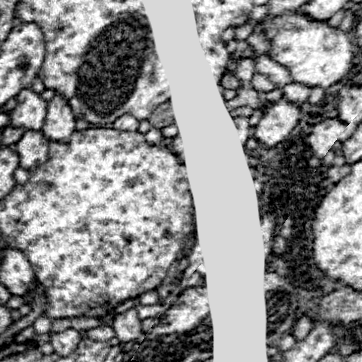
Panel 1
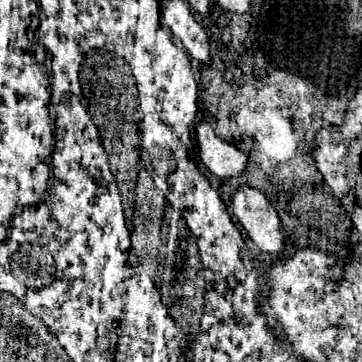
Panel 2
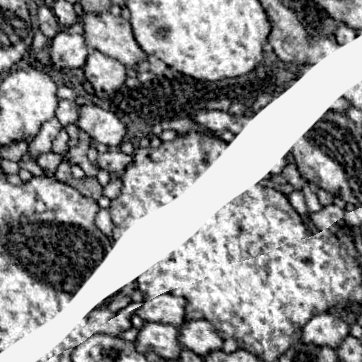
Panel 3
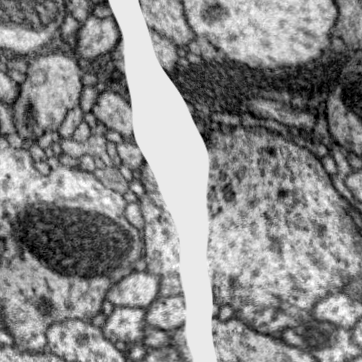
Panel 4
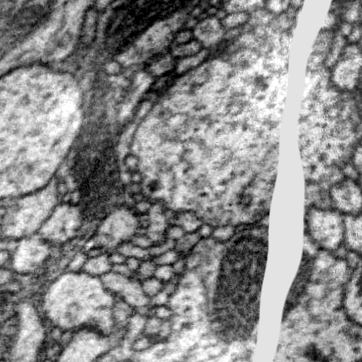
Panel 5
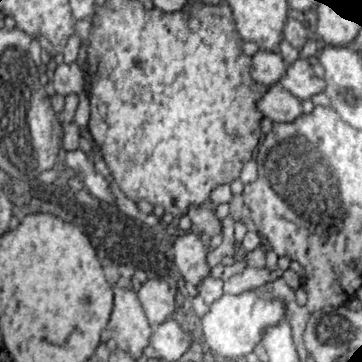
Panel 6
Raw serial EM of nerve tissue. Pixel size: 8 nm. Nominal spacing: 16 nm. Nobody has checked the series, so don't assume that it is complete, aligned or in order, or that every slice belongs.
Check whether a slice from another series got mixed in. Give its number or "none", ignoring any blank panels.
2

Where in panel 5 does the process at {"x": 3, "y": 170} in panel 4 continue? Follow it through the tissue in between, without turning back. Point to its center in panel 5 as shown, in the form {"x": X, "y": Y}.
{"x": 247, "y": 311}

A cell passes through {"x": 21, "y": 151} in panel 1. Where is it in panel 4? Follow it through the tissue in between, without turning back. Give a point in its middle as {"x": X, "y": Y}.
{"x": 170, "y": 313}

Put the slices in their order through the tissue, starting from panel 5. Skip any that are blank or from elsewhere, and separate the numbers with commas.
5, 6, 3, 1, 4

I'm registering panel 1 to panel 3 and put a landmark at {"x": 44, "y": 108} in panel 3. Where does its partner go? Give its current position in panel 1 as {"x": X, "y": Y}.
{"x": 305, "y": 73}

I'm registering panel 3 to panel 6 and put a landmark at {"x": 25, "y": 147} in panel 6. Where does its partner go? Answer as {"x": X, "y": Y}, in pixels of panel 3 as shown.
{"x": 324, "y": 142}

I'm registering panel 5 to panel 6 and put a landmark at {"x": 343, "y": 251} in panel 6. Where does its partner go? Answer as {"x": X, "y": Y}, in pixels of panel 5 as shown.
{"x": 210, "y": 356}

